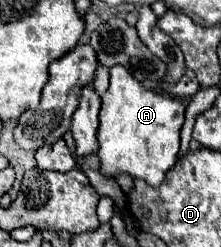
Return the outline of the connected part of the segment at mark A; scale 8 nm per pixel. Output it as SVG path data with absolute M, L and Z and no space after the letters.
M122 66L110 68L110 86L102 96L98 128L100 172L106 178L130 174L132 178L146 180L150 186L160 186L166 172L176 164L182 124L184 106L180 100L172 100L162 92L146 90Z

